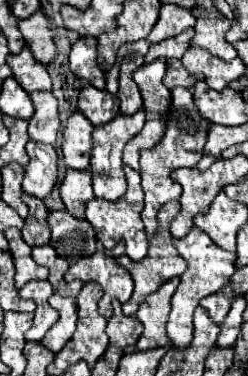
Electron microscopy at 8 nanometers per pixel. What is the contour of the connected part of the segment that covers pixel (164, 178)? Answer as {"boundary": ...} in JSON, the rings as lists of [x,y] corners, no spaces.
{"boundary":[[[171,90],[173,94],[173,106],[171,114],[167,118],[167,132],[163,136],[163,142],[159,142],[153,150],[141,150],[141,184],[145,190],[145,210],[143,216],[157,218],[157,210],[169,202],[179,200],[181,186],[169,178],[169,174],[175,168],[193,168],[203,156],[203,144],[205,144],[205,130],[209,122],[197,114],[197,108],[193,106],[193,94],[191,90]]]}

